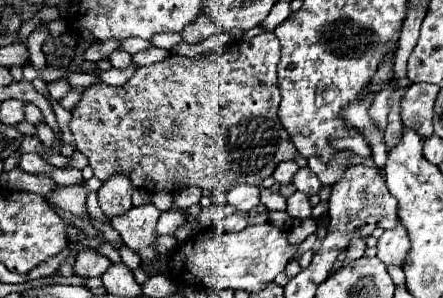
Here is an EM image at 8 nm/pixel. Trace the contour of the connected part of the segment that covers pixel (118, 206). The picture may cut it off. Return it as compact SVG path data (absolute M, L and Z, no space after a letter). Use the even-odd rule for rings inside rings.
M109 177L107 181L103 181L101 189L97 191L99 197L99 207L103 209L103 213L107 217L115 217L115 215L123 215L127 213L133 203L131 203L131 179L129 177Z

